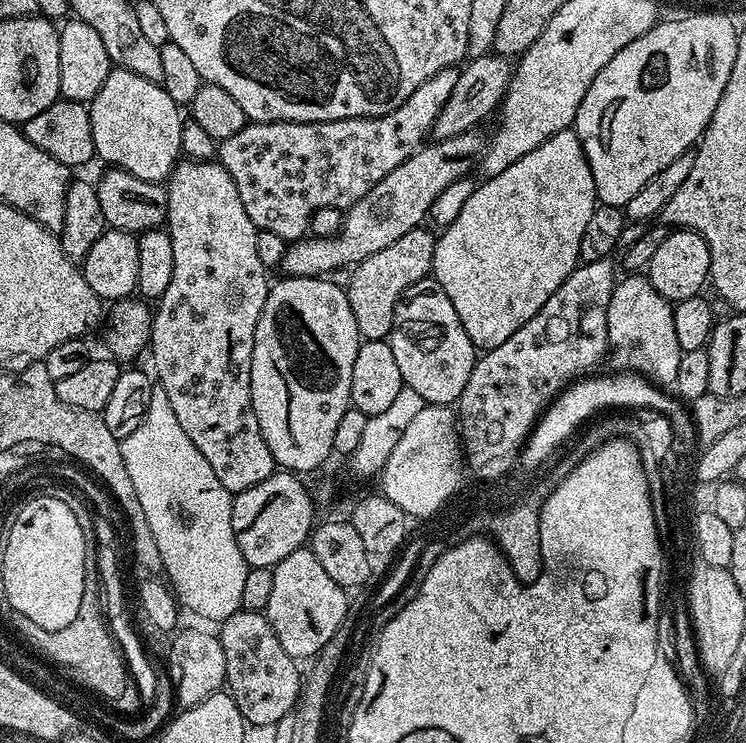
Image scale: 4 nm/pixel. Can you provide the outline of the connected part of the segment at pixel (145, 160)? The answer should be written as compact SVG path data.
M113 67L106 82L102 82L102 90L98 90L88 108L90 130L94 130L96 156L104 159L105 165L134 174L134 178L167 181L182 156L180 143L184 120L180 112L182 112L181 105L176 104L174 98L170 98L170 94L166 94L163 83L147 80L125 68Z

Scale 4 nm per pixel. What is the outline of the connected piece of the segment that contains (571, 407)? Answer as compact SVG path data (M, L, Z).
M613 372L614 374L594 374L573 381L557 396L547 408L543 415L536 421L531 434L524 441L518 457L518 464L521 471L526 474L537 473L546 463L550 448L556 446L575 425L583 426L590 420L602 406L612 409L615 404L624 408L644 412L642 410L654 410L664 414L670 420L670 428L674 435L682 434L683 444L690 448L698 442L698 429L692 418L691 411L680 398L657 385L651 380L629 372Z

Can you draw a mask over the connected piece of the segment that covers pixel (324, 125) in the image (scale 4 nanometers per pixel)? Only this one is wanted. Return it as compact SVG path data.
M390 110L390 114L385 116L326 122L248 122L242 130L238 130L238 134L219 145L218 160L230 178L234 178L242 206L246 206L246 214L250 214L250 222L254 222L256 229L278 234L278 238L291 242L309 235L312 216L318 210L352 208L354 202L361 200L375 184L382 182L394 166L402 166L402 162L418 151L429 136L427 132L420 132L416 116L400 116L397 110Z

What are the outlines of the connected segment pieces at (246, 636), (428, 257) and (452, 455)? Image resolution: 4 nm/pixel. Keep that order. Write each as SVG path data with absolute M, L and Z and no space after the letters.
M240 609L221 623L218 635L226 653L225 683L245 723L273 727L297 707L302 694L297 661L283 650L265 613Z
M421 226L410 230L410 234L402 234L398 242L386 246L386 250L378 250L378 254L370 254L370 258L351 269L352 277L346 283L350 310L354 310L354 322L358 322L358 330L364 340L387 340L392 333L394 310L400 297L414 282L425 279L431 273L432 259L436 236Z
M425 405L406 426L386 466L378 474L381 495L390 498L409 517L432 515L453 499L450 490L458 478L456 449L460 445L457 413L449 405Z

